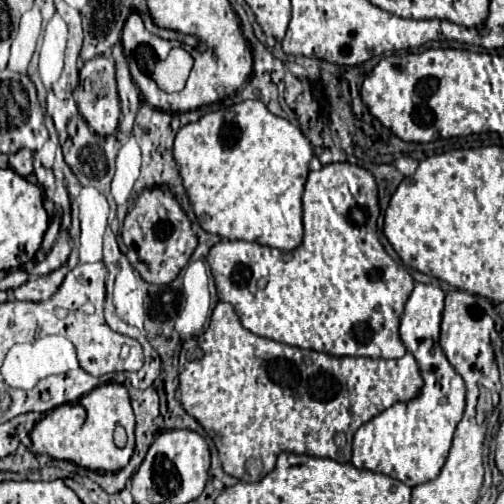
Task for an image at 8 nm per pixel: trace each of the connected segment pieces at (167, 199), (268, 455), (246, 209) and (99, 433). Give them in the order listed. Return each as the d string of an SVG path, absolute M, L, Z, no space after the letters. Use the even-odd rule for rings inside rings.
M164 187L146 189L134 209L124 219L122 241L126 245L126 257L132 267L140 273L140 277L154 285L168 285L176 279L176 275L188 265L198 241L192 231L190 219L174 199L174 195Z
M222 301L212 313L206 333L186 341L180 351L182 407L214 439L224 471L246 483L254 483L266 477L274 469L276 457L284 451L350 463L352 437L358 427L398 401L410 401L418 397L422 385L424 381L412 353L406 353L400 359L368 359L334 357L318 351L290 347L266 337L258 337L244 329L238 315L234 313L234 307Z
M250 99L250 101L232 105L228 109L220 109L220 111L214 111L214 113L206 113L196 123L184 125L178 131L176 141L174 141L174 159L178 161L180 175L182 175L186 193L190 197L192 209L194 209L198 221L200 221L200 227L204 231L208 231L208 233L220 235L220 237L230 239L230 241L242 239L242 241L252 241L252 243L260 243L260 245L266 245L266 247L274 247L274 249L280 249L280 251L292 251L302 243L302 237L304 237L304 229L302 229L302 193L304 193L306 177L310 173L310 159L312 157L314 157L314 149L312 149L310 141L302 135L302 131L298 127L294 127L290 121L272 115L266 109L266 105L262 101L258 101L258 99Z
M106 383L84 395L74 405L60 405L48 415L44 415L30 433L34 455L48 455L52 459L72 461L90 471L120 471L128 465L134 453L134 413L130 407L130 397L124 385ZM116 425L124 427L128 441L124 447L118 447L112 439Z

